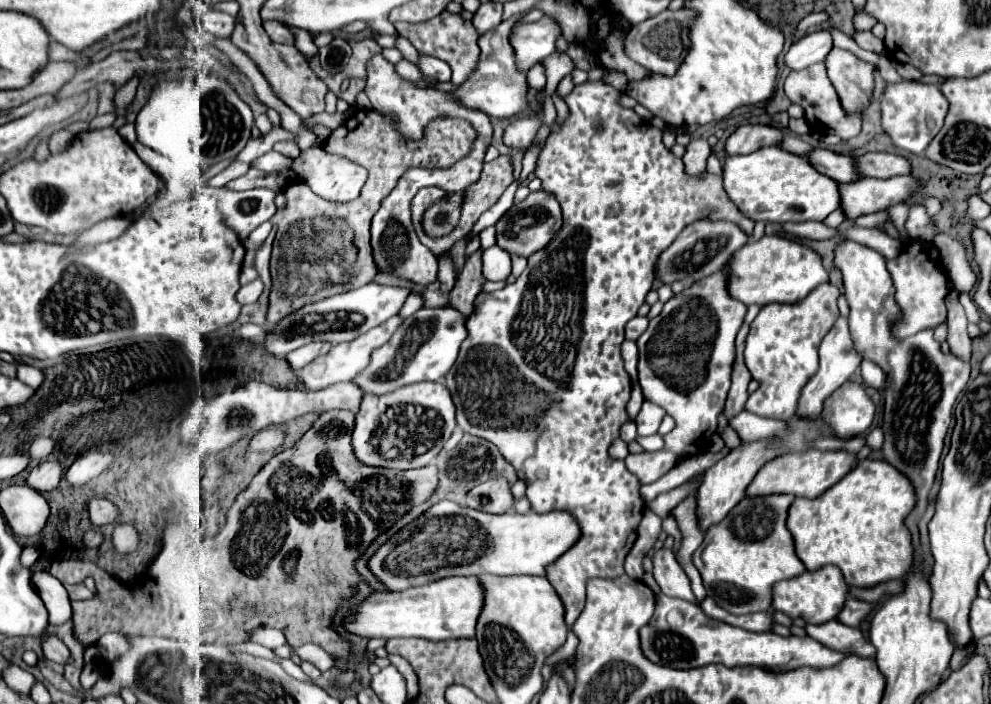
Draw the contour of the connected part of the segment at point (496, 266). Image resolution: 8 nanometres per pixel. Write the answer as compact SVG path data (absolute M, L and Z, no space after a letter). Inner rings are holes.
M497 244L483 252L483 276L487 280L507 280L511 274L511 256Z

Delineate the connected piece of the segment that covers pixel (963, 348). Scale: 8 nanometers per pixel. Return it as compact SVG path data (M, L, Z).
M955 290L947 294L945 306L947 306L947 324L949 324L947 342L951 346L951 352L969 360L971 358L971 338L967 334L965 310L963 310L963 306L961 306L959 296L957 296Z

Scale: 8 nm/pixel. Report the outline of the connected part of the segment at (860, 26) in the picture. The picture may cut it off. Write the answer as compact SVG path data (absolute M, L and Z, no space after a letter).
M855 14L855 18L853 18L853 26L857 30L871 30L875 24L877 24L877 20L871 18L869 14Z

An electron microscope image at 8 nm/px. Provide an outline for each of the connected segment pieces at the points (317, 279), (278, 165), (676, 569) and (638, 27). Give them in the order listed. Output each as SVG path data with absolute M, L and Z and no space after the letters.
M358 110L331 132L323 144L323 150L329 154L343 154L345 158L367 168L367 182L361 194L345 204L319 198L305 182L299 180L291 182L291 186L283 190L287 198L285 208L277 210L271 218L271 224L277 226L277 236L271 256L273 290L269 296L267 322L273 324L283 318L283 314L287 316L309 302L323 300L339 292L349 292L371 282L377 274L369 244L371 218L379 210L381 200L395 188L399 176L403 174L403 168L451 166L469 152L473 140L475 130L467 120L433 118L421 140L407 142L401 138L395 126L391 126L391 122L387 122L387 118L375 110Z
M267 152L265 156L255 160L255 168L261 172L279 172L279 170L285 170L289 166L291 166L291 160L283 158L277 152Z
M667 548L653 550L651 560L653 560L653 578L659 584L663 594L673 598L683 598L687 602L695 602L689 586L689 578L679 566L679 562L675 560L671 550Z
M681 8L681 10L663 10L653 18L633 24L625 40L625 54L655 74L663 74L663 76L677 74L689 50L689 26L693 18L695 18L695 10Z

